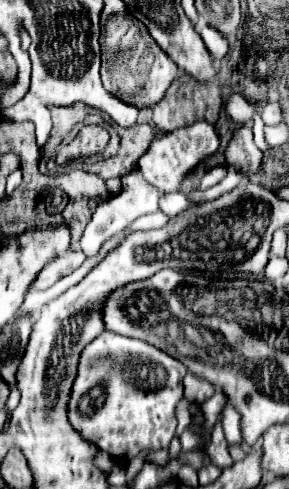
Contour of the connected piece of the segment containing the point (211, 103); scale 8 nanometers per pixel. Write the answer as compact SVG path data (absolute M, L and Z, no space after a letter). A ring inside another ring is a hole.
M182 74L180 80L166 92L162 102L156 104L152 120L154 120L156 128L160 128L162 132L170 132L170 130L176 130L180 126L194 124L198 120L206 120L210 124L216 124L220 108L222 108L222 96L220 96L220 84L218 82L200 84L198 80L192 80L192 76Z

